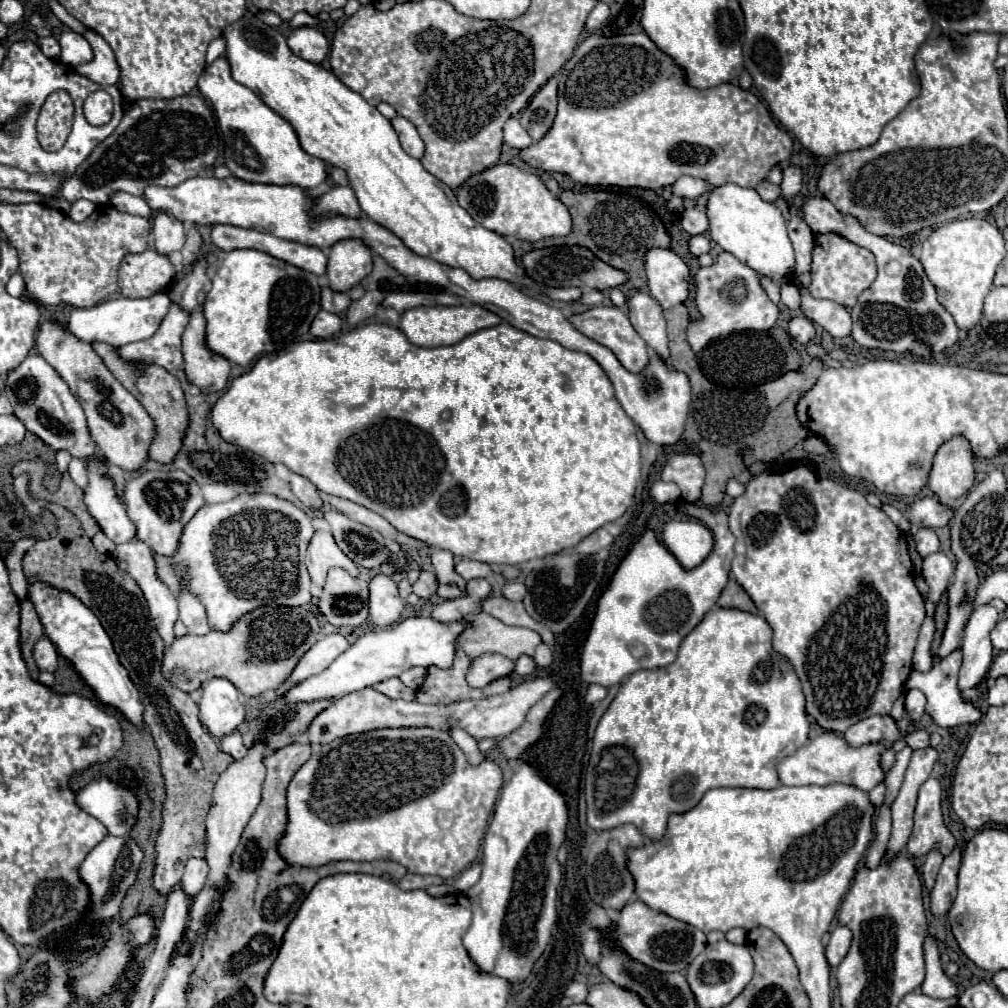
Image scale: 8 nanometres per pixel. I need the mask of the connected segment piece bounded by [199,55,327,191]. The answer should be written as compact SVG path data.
M225 55L217 57L211 65L205 67L205 73L199 77L199 91L215 109L219 127L223 131L223 141L227 145L225 165L235 177L251 183L299 185L307 191L325 181L325 161L305 153L293 127L275 111L271 111L251 89L239 85L231 77L231 65Z

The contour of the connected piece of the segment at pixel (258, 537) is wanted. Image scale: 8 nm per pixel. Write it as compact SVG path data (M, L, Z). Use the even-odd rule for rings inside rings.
M241 493L227 503L201 507L185 527L185 533L181 537L181 549L175 557L181 565L171 569L169 559L155 555L157 575L161 577L161 581L165 581L165 585L169 585L169 589L173 589L173 593L181 591L181 577L187 577L191 591L197 593L197 597L201 597L201 603L207 607L211 629L227 631L231 629L233 621L237 621L237 617L261 605L303 607L311 601L311 581L307 581L305 551L313 533L315 529L309 515L295 503L267 493Z

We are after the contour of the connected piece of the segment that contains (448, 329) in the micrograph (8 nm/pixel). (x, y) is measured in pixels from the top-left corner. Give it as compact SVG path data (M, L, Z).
M459 305L459 307L415 307L409 309L401 315L399 329L407 335L407 339L417 345L417 347L445 347L445 345L455 345L467 335L499 325L501 317L495 313L489 313L487 309L481 309L479 305Z

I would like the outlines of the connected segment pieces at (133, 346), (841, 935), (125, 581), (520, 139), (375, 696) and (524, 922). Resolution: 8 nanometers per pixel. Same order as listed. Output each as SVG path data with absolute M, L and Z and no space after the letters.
M171 305L169 313L161 321L161 327L155 331L153 337L117 347L117 353L123 361L133 365L157 363L167 371L177 371L183 367L181 335L185 331L187 321L189 321L189 313L185 313L179 305Z
M835 927L831 931L831 939L829 939L829 945L825 947L825 957L827 957L827 963L835 969L841 959L847 955L849 951L849 945L851 945L851 933L849 929L845 927Z
M21 474L15 479L15 495L21 501L25 513L32 520L36 520L44 509L49 509L57 519L57 535L51 539L45 539L45 541L37 541L35 547L31 547L25 553L25 559L23 559L25 577L29 581L39 577L41 581L49 581L51 585L57 585L59 589L71 591L75 597L79 597L99 617L101 625L109 633L109 637L111 637L111 641L113 641L113 645L121 657L121 663L129 669L133 683L141 691L141 701L145 705L145 723L153 735L157 749L159 749L161 771L163 771L165 785L167 785L167 799L165 799L165 807L163 807L163 827L159 831L157 847L155 847L157 849L157 865L155 865L153 881L155 881L155 889L159 893L171 893L173 885L183 877L185 861L189 857L203 857L205 855L205 847L207 847L205 815L207 815L209 805L211 805L211 791L213 791L213 785L217 783L217 777L233 763L233 757L229 753L223 753L217 747L217 741L203 729L203 725L199 721L197 701L191 695L173 687L165 677L161 677L161 657L165 651L165 643L153 625L147 601L145 601L141 589L137 587L137 583L133 581L133 577L129 577L129 573L125 573L111 555L103 555L93 547L91 539L85 535L81 523L77 521L77 517L71 511L67 511L65 507L55 505L55 503L45 503L45 501L33 499L29 493L28 485L29 477L27 474Z
M511 117L507 123L505 123L505 143L509 147L515 147L515 149L527 149L533 141L531 137L527 135L527 131L519 125L519 121L515 117Z
M537 677L529 683L519 683L511 687L503 695L491 695L485 699L467 699L467 701L455 701L455 703L437 703L437 705L423 705L419 701L403 701L403 699L391 699L371 687L365 687L361 691L349 693L337 701L333 701L325 711L321 711L313 723L309 725L309 741L311 743L329 743L339 737L347 737L353 733L365 733L373 729L393 729L393 727L433 727L439 731L451 733L453 729L467 731L475 741L483 739L501 739L509 735L521 721L525 719L525 713L535 705L547 691L555 687L555 677Z
M521 765L511 781L501 789L501 797L485 833L481 879L465 891L471 901L473 923L463 937L463 945L481 973L503 977L511 985L519 985L531 975L535 961L543 955L557 921L557 887L561 881L561 867L555 857L565 841L565 829L567 807L561 793L545 783L533 767Z

